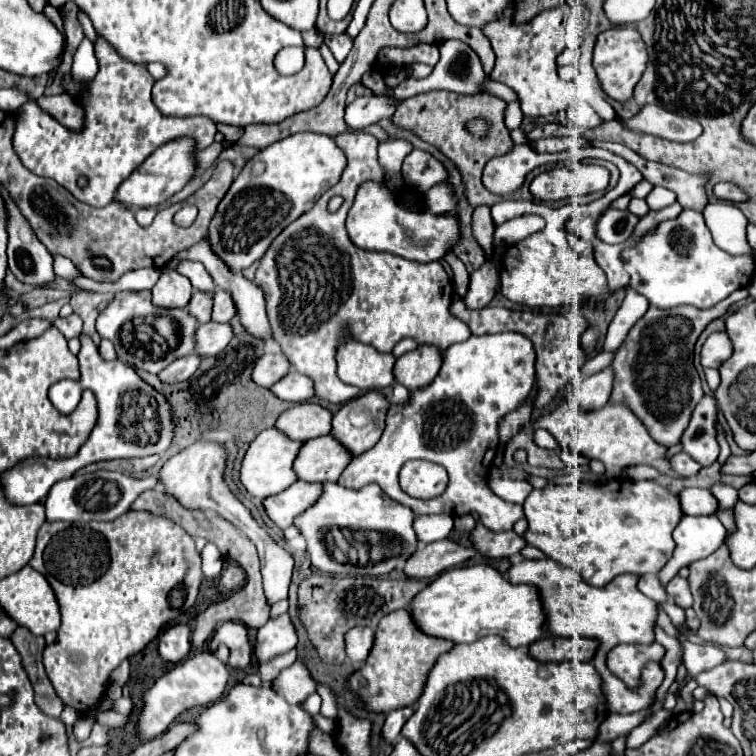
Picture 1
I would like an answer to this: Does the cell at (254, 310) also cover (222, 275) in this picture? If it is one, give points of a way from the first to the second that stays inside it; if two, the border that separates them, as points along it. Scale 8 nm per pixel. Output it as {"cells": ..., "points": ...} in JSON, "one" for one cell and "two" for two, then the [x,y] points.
{"cells":"one","points":[[243,288]]}

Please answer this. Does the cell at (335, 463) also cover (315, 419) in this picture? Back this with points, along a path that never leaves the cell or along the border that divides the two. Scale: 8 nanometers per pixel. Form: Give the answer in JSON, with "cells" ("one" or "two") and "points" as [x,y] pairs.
{"cells":"two","points":[[303,442],[310,441],[311,439],[316,439],[317,437],[322,437],[323,435],[331,434]]}

